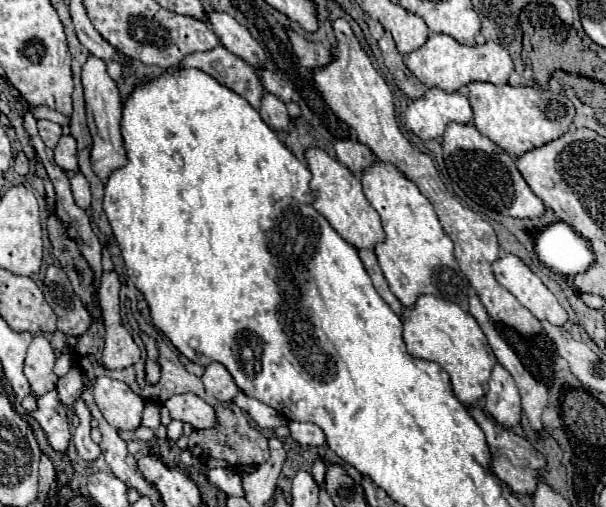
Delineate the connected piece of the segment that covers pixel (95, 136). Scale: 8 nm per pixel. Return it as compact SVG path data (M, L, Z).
M88 57L86 65L82 67L82 85L84 85L84 97L86 97L86 117L88 117L88 129L92 135L92 169L94 173L106 181L108 175L126 163L124 159L124 147L122 147L122 135L120 135L120 119L122 119L122 99L118 93L116 83L106 73L106 65L102 59Z

